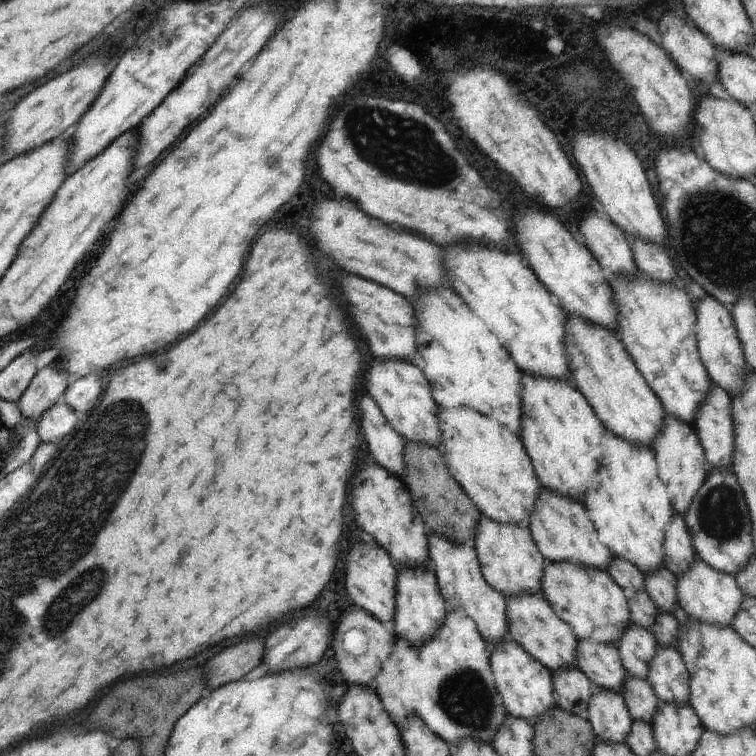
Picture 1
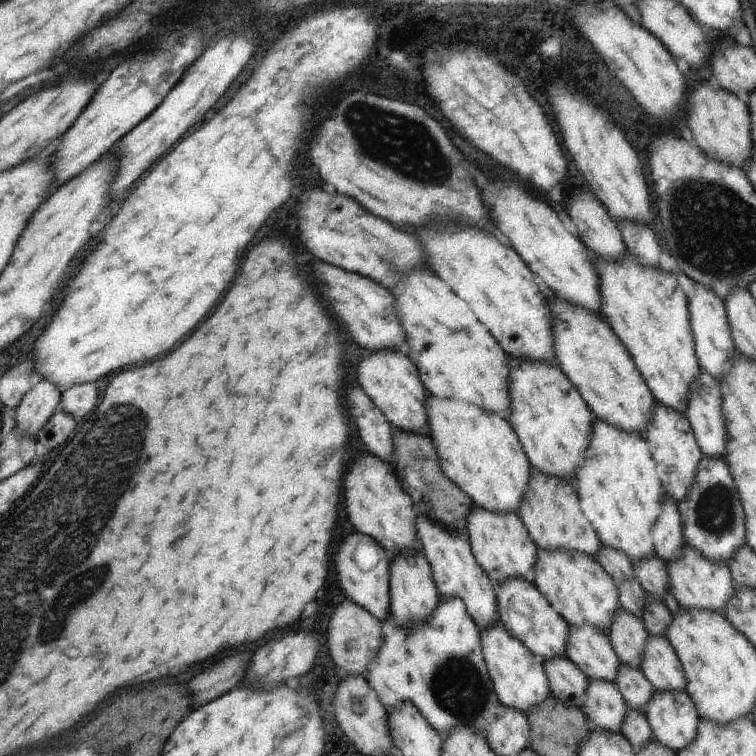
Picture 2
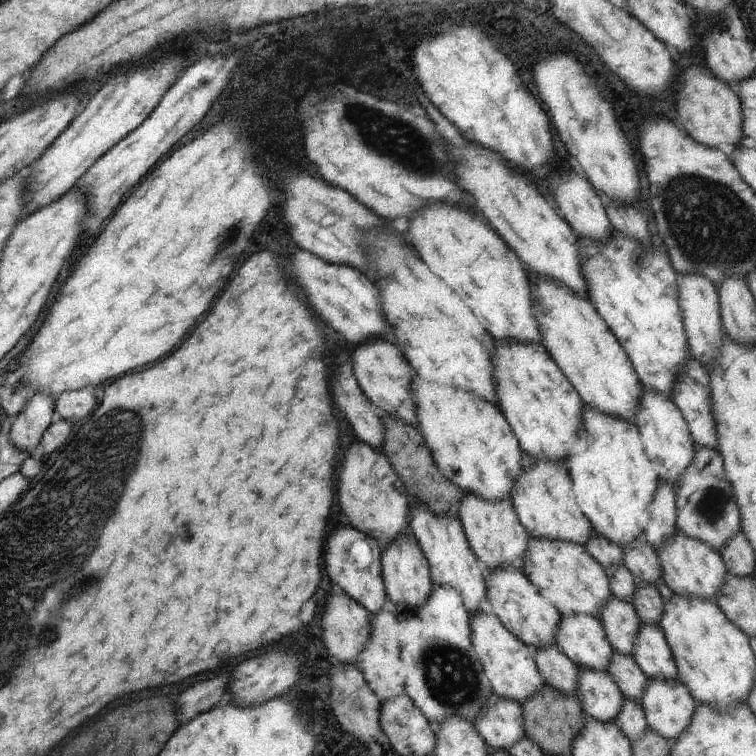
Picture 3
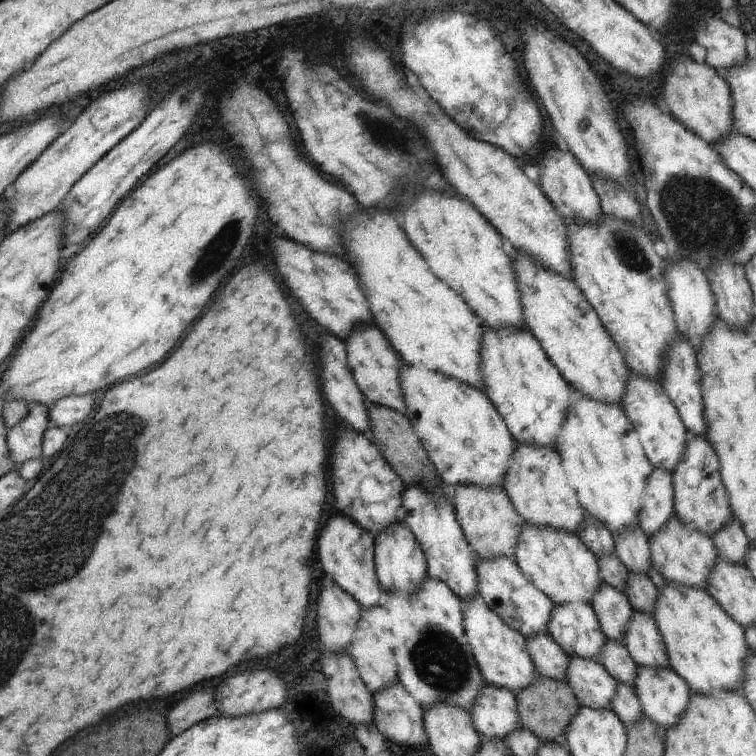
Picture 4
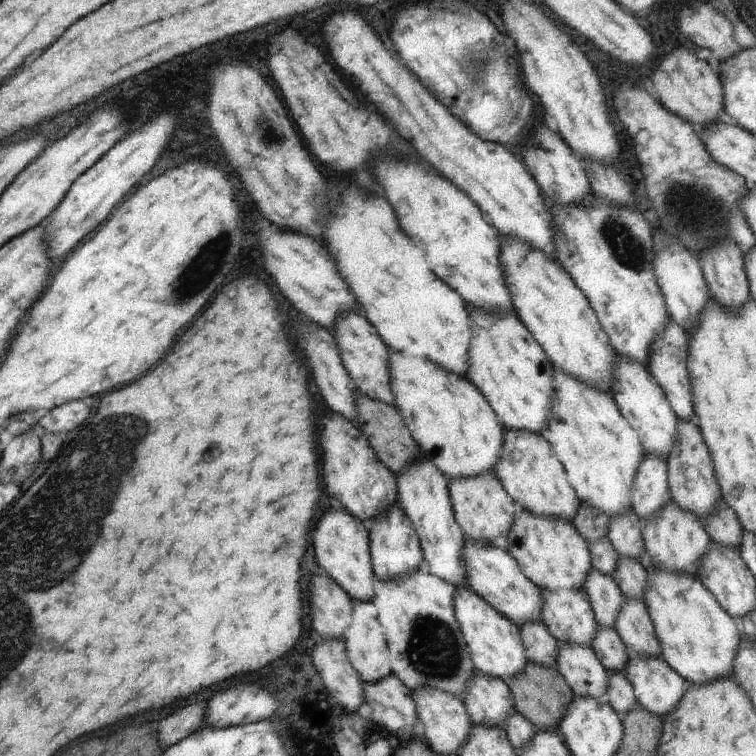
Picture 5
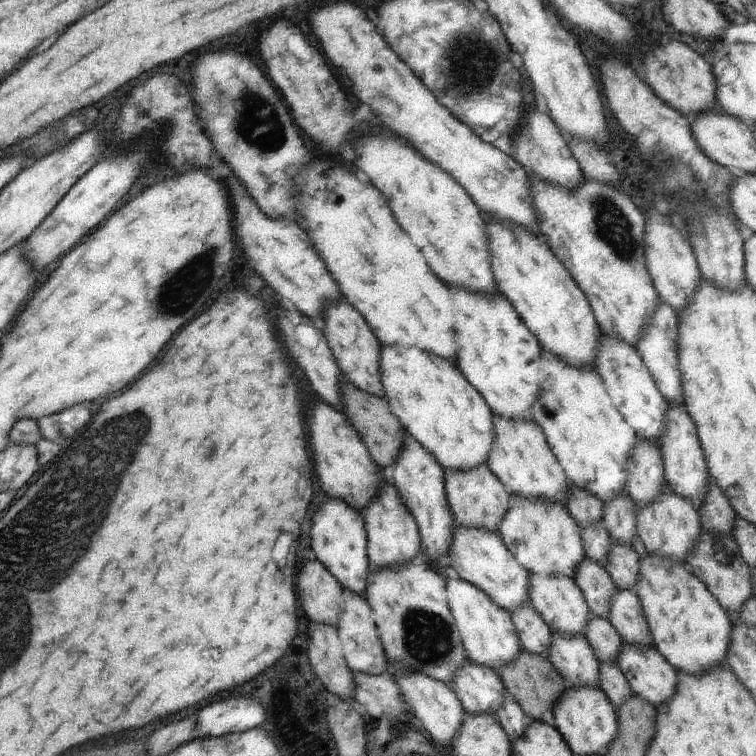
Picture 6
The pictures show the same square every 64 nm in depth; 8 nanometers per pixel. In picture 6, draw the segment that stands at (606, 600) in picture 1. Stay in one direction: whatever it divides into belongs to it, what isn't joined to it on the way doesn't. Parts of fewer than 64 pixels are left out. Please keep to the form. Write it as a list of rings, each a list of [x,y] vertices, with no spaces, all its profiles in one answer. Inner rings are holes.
[[[514,495],[514,507],[506,516],[500,535],[506,547],[513,552],[520,562],[520,566],[529,575],[538,577],[559,577],[560,579],[572,578],[577,572],[577,567],[585,560],[585,551],[581,538],[581,528],[577,526],[576,520],[569,514],[566,506],[561,503],[546,503],[537,499],[526,499],[522,496]]]

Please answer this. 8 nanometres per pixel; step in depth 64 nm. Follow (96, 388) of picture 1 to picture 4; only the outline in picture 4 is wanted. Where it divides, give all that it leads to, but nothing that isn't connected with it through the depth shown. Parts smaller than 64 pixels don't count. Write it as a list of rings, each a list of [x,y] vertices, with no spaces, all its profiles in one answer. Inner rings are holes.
[[[94,394],[65,397],[51,410],[50,427],[64,427],[74,430],[78,422],[84,422],[92,416],[96,408]]]

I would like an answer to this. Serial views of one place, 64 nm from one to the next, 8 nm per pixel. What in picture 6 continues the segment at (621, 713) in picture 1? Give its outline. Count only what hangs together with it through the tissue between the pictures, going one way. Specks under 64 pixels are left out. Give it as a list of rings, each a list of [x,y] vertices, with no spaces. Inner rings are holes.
[[[553,633],[549,659],[572,689],[598,689],[600,663],[584,636]]]

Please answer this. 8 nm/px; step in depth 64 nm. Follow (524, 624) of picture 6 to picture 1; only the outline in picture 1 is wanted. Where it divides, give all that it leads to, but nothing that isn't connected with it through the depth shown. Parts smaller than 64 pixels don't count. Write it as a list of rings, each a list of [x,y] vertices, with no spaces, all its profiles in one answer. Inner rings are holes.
[[[564,666],[560,670],[549,670],[554,682],[556,705],[570,714],[588,718],[588,702],[592,698],[594,684],[576,666]]]

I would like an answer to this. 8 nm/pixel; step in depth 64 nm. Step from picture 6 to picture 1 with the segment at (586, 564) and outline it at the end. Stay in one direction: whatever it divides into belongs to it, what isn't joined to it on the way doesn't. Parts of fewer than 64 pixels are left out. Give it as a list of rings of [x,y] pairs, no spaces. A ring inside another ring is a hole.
[[[631,623],[624,630],[622,638],[616,642],[615,646],[629,675],[642,678],[642,680],[646,679],[648,664],[656,656],[656,644],[654,635],[646,628],[640,628]]]

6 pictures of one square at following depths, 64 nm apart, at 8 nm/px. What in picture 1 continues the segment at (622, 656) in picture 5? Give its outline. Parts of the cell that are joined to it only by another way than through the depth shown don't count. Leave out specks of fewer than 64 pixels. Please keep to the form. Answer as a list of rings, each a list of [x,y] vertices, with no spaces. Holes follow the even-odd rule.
[[[628,674],[622,684],[621,695],[633,720],[651,724],[652,712],[658,708],[660,700],[650,683],[645,679]]]

